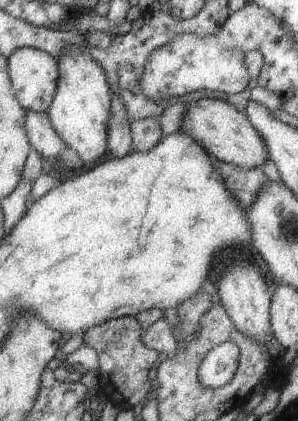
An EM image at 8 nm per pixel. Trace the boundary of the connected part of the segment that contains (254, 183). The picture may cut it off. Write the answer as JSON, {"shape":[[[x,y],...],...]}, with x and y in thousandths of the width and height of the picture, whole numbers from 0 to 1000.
{"shape":[[[725,375],[708,382],[718,399],[735,404],[752,437],[792,468],[802,487],[819,499],[842,487],[876,442],[906,428],[889,409],[889,399],[879,394],[832,399],[762,387]]]}

